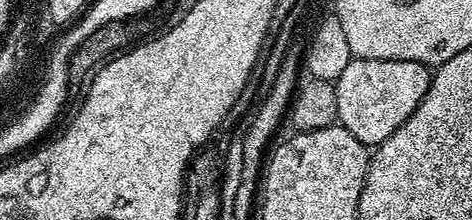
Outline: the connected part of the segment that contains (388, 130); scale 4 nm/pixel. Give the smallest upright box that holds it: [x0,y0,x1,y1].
[334,57,431,148]

